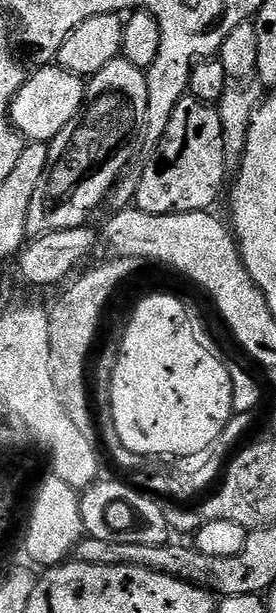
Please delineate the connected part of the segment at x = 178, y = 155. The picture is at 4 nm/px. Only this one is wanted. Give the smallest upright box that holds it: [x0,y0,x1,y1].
[134,95,229,215]

